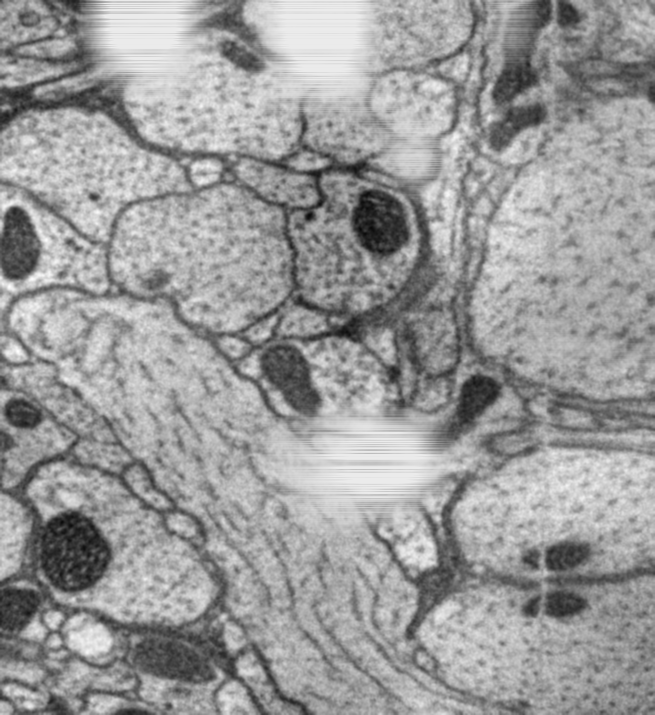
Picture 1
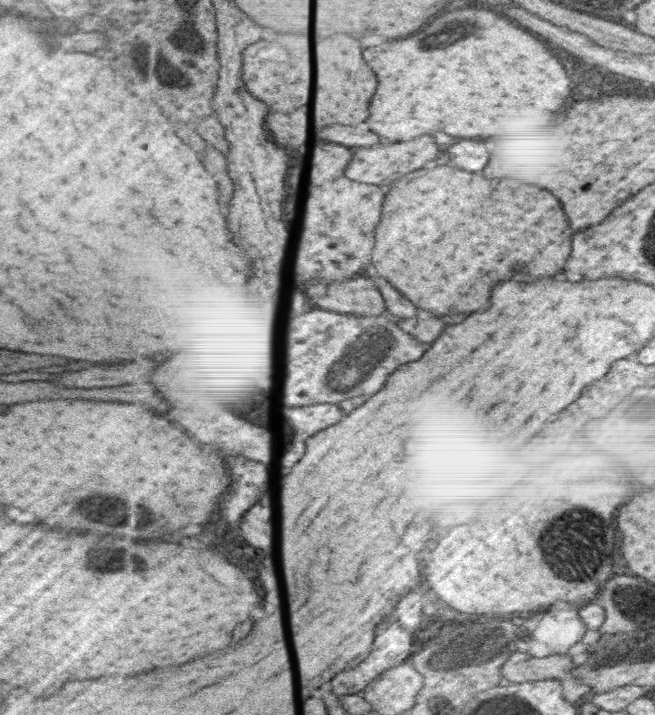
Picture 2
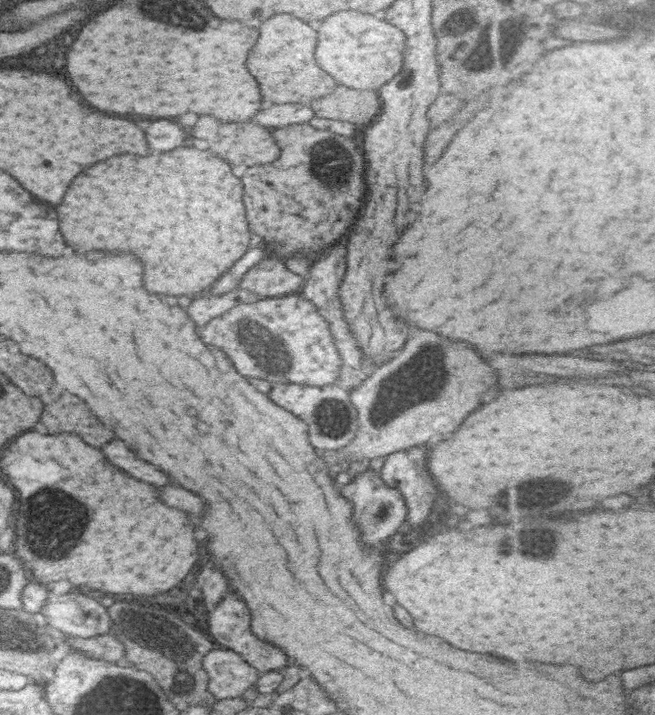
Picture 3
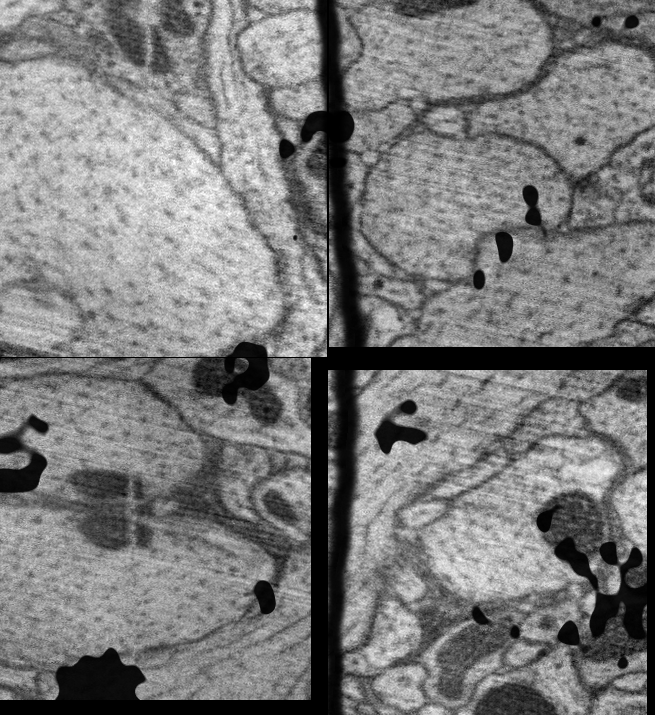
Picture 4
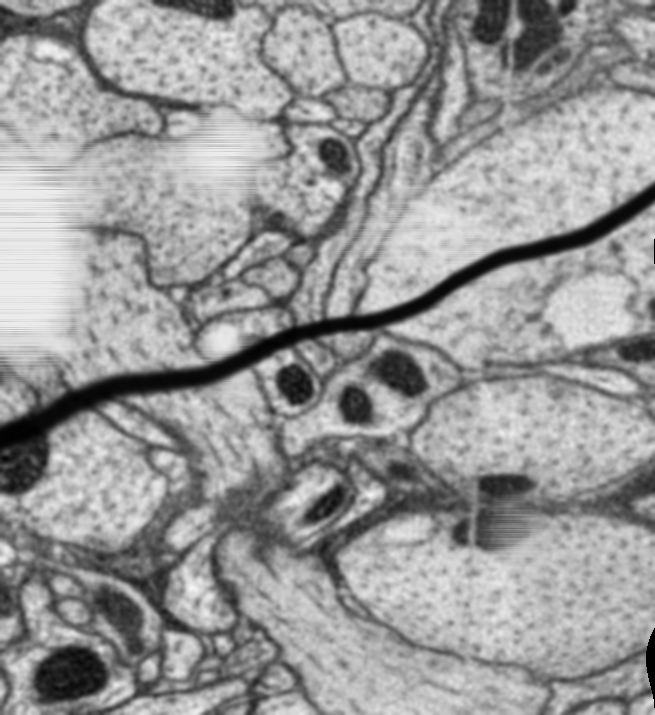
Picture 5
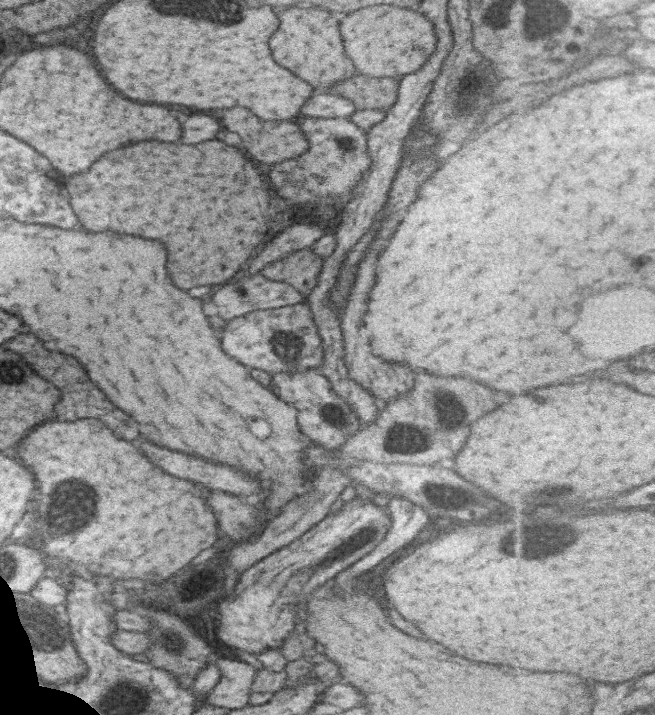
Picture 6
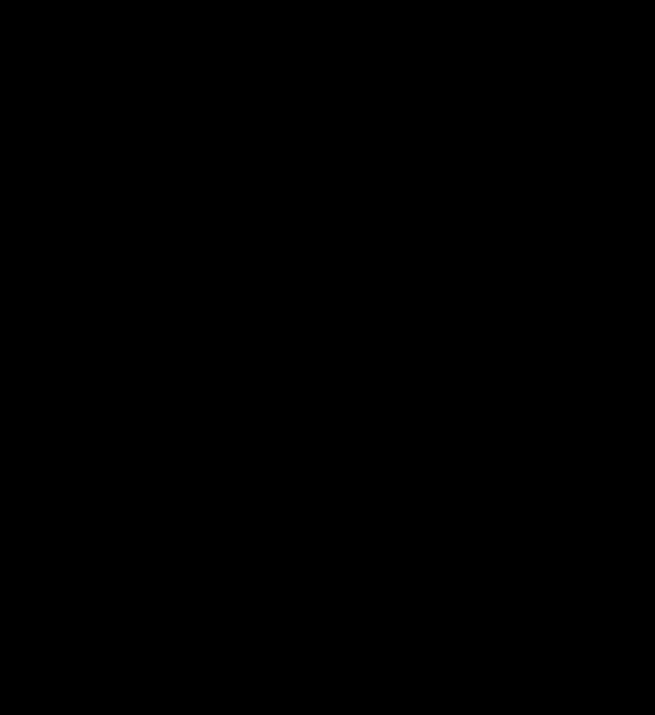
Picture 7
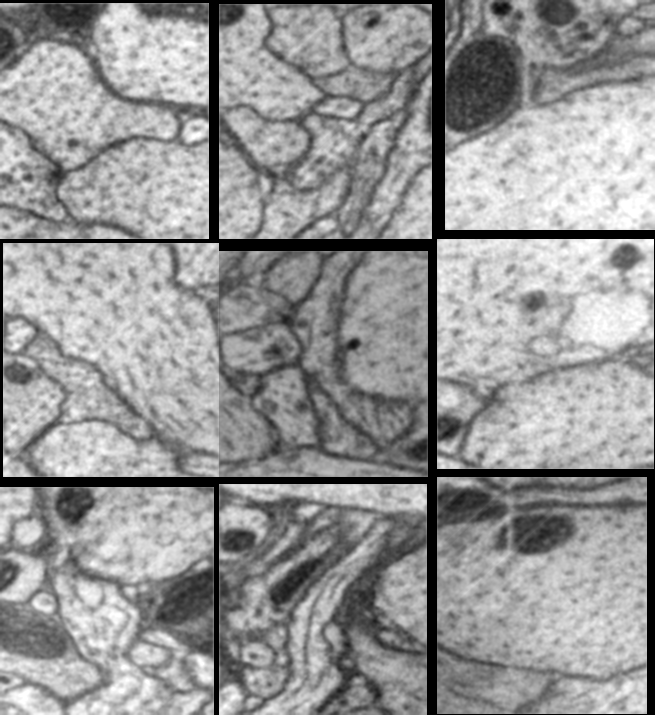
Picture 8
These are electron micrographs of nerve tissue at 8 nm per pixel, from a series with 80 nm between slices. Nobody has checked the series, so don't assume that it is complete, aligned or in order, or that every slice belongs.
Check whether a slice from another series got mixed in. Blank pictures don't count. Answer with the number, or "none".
none

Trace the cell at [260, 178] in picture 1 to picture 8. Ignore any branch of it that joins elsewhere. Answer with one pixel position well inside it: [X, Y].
[269, 143]

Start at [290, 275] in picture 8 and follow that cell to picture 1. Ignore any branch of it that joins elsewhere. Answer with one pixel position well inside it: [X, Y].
[298, 320]

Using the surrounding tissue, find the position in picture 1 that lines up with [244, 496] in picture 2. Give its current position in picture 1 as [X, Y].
[438, 528]

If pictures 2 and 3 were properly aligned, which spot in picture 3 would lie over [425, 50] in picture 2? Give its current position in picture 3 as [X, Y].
[199, 32]

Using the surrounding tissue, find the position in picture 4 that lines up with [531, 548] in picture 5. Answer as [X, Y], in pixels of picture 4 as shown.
[70, 540]

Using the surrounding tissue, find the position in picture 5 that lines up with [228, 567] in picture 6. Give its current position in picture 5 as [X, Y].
[181, 535]

